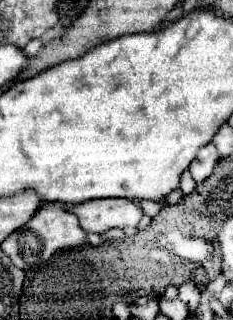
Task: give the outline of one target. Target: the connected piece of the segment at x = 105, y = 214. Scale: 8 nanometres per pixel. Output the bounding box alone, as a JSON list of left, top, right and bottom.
[65,198,141,234]

